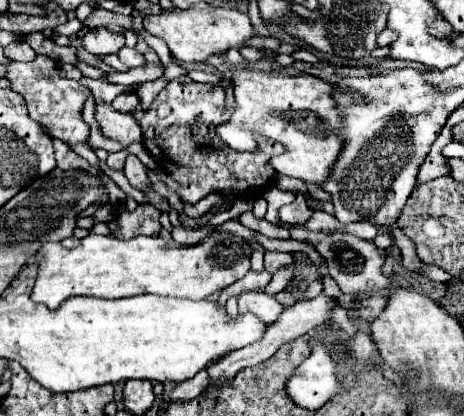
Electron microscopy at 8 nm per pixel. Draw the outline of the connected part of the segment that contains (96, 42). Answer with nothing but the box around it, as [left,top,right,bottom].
[83,27,125,57]

